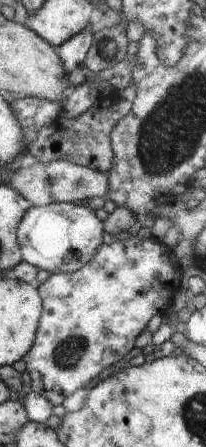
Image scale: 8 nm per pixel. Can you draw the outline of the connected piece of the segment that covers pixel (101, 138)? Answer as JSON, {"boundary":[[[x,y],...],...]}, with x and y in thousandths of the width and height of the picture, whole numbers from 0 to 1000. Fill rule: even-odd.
{"boundary":[[[631,183],[607,201],[558,199],[510,215],[485,215],[466,224],[466,233],[447,233],[432,246],[369,262],[316,264],[286,260],[238,282],[199,286],[199,300],[146,318],[146,333],[136,336],[194,365],[233,365],[306,356],[350,362],[369,369],[393,369],[466,383],[519,387],[553,367],[553,338],[549,338],[549,291],[578,271],[602,260],[636,251],[641,233],[650,230],[650,215],[660,213],[660,197],[650,186]]]}

